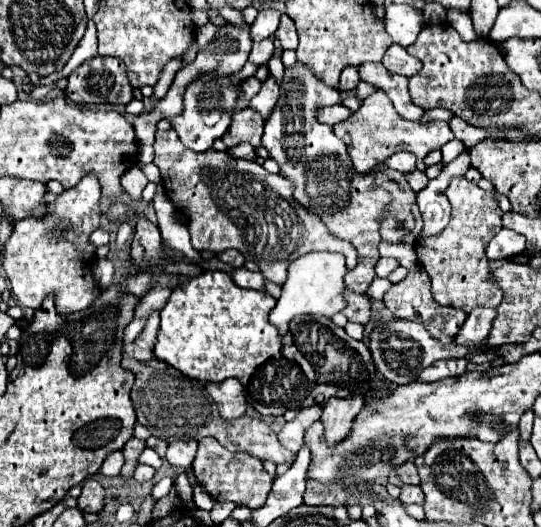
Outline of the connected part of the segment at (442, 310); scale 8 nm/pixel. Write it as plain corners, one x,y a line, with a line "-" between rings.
423,268
409,270
409,274
399,284
393,284
393,288
385,294
383,302
393,312
393,316
421,322
427,328
427,332
433,338
441,340
443,344
449,344
449,342
455,340
459,328
463,326
463,322
467,318
467,314
463,310
457,310
457,308
451,308
451,306
441,306
441,304
437,304
433,300
433,296
431,296
431,282
429,282
427,272
423,272

